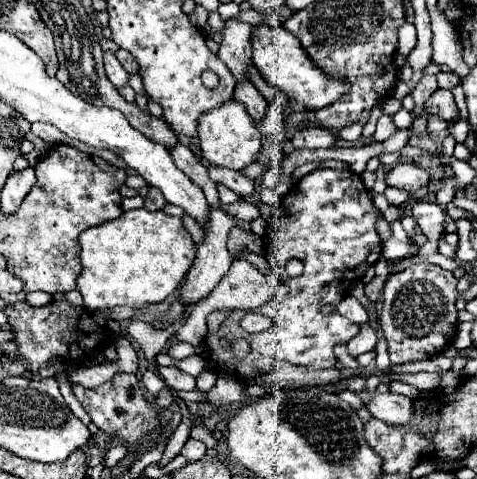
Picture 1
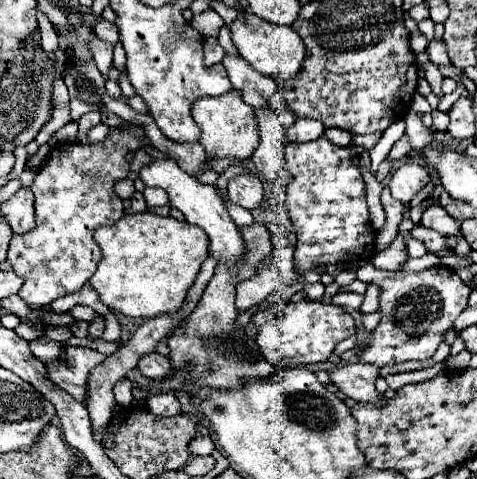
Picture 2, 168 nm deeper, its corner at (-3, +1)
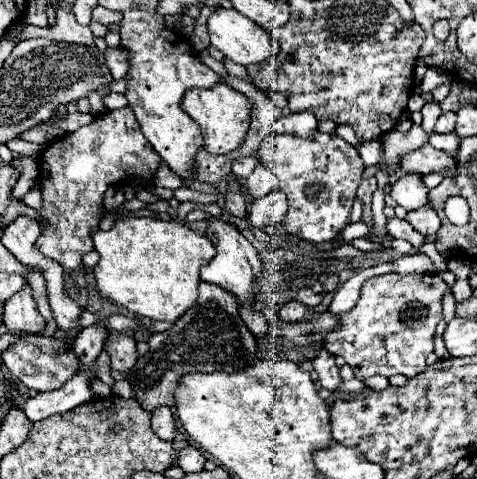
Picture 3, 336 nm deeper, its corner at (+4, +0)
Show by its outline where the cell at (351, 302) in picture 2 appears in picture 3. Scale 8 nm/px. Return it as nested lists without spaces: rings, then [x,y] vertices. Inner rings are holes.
[[[384,274],[364,282],[362,296],[352,312],[340,314],[340,330],[324,338],[324,348],[330,354],[342,356],[354,370],[358,380],[366,380],[370,376],[416,376],[426,368],[428,354],[434,352],[434,330],[442,320],[442,296],[450,290],[450,286],[438,274]]]

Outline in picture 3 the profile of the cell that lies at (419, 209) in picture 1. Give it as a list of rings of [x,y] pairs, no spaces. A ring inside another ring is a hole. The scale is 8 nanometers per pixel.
[[[422,206],[422,208],[414,210],[414,212],[408,212],[406,220],[414,226],[414,230],[418,230],[424,236],[436,234],[436,230],[440,228],[438,214],[432,208],[426,208],[426,206]]]

